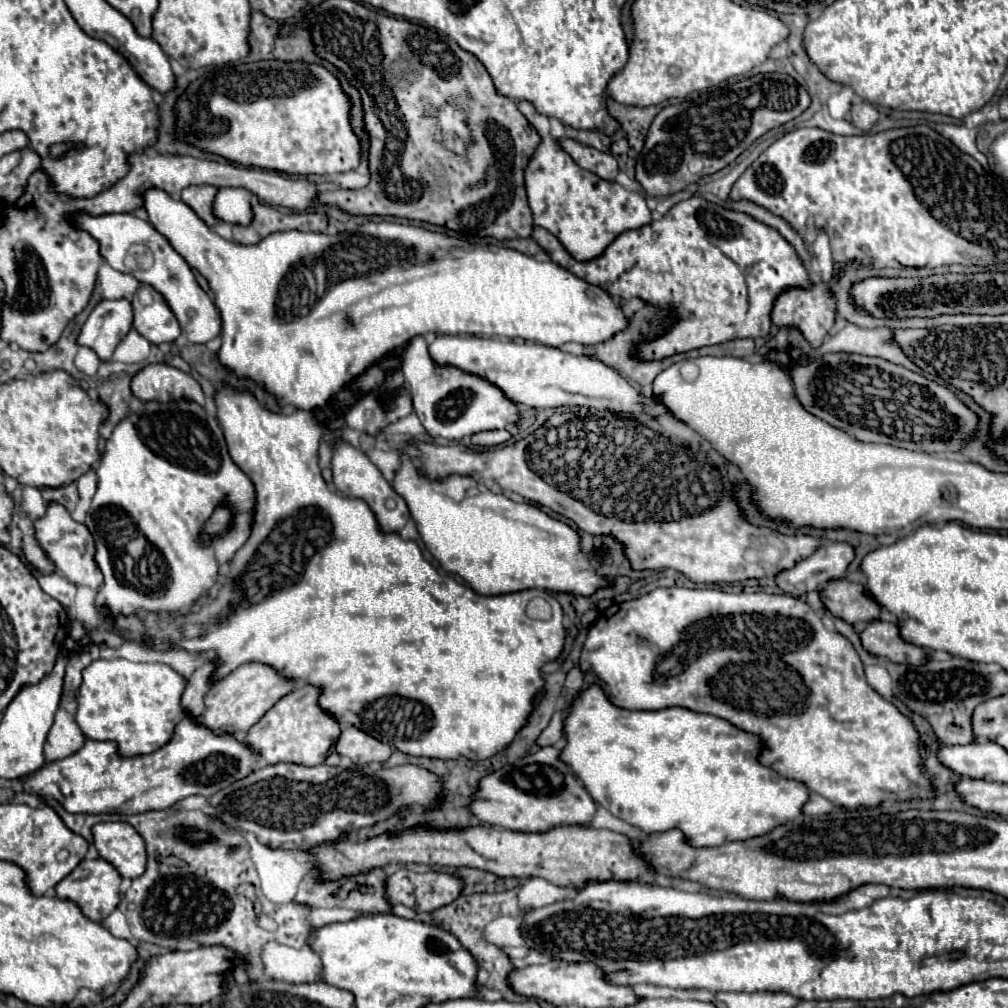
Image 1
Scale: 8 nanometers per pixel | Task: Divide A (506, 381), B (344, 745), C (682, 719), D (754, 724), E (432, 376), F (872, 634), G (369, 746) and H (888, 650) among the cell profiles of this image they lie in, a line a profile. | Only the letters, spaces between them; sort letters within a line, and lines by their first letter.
A
B G
C
D
E
F H

